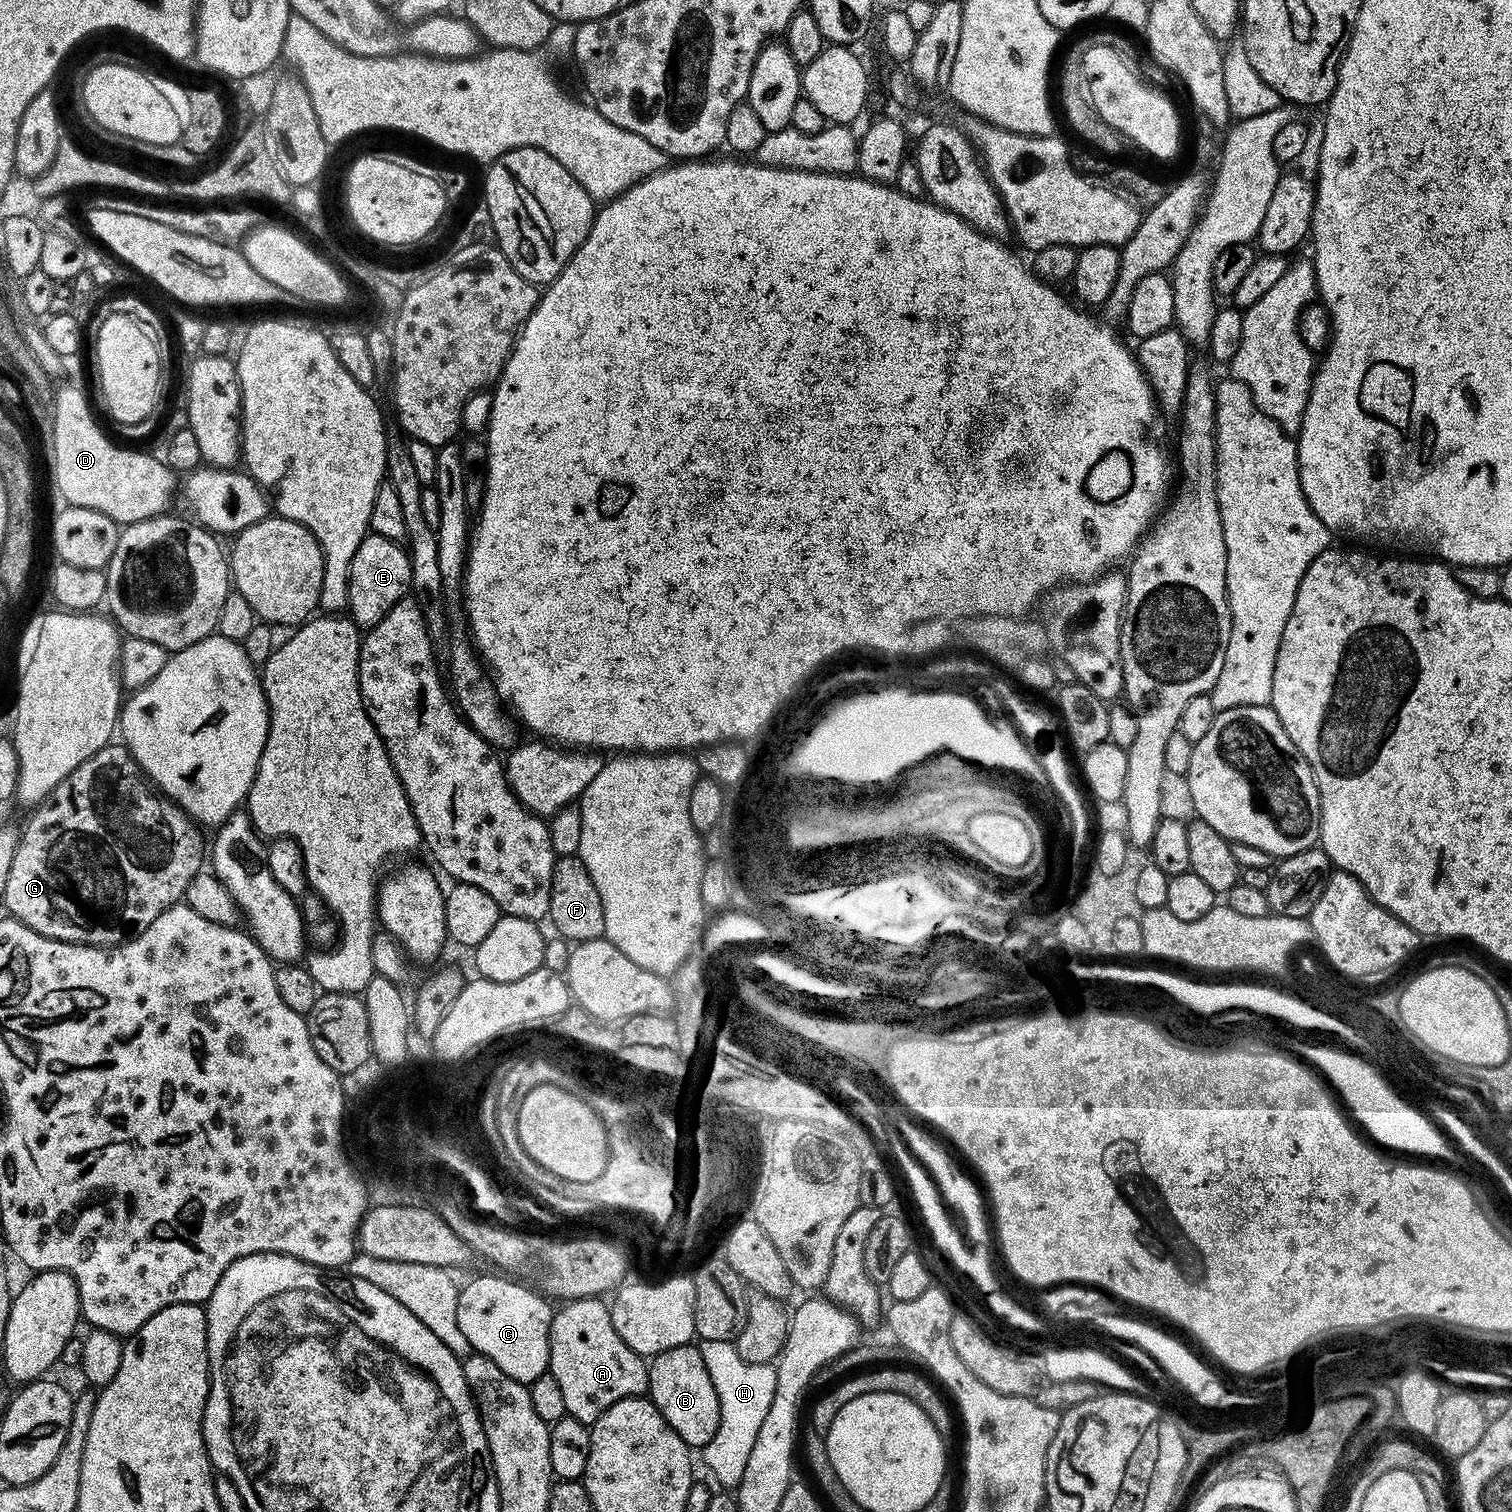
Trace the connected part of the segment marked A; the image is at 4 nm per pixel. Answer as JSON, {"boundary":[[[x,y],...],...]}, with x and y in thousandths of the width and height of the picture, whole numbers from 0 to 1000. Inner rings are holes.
{"boundary":[[[397,858],[376,860],[366,867],[362,904],[365,910],[369,911],[376,936],[390,943],[406,927],[413,926],[415,923],[426,923],[429,919],[429,902],[427,897],[423,897],[414,890],[414,888],[411,888],[409,880],[406,880],[403,863]]]}

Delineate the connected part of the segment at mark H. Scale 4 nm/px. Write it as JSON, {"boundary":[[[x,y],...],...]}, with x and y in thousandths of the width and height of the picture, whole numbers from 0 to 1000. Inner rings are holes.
{"boundary":[[[466,886],[462,890],[462,893],[468,899],[470,911],[476,928],[476,942],[472,951],[470,951],[464,959],[466,968],[474,976],[475,981],[487,983],[491,976],[504,939],[512,926],[513,905],[511,902],[493,901],[488,896],[486,888],[480,886]]]}

